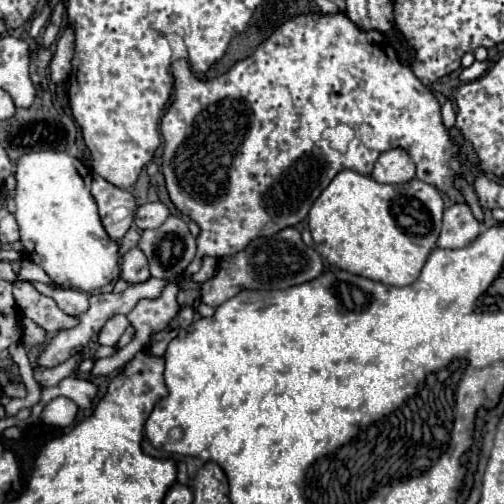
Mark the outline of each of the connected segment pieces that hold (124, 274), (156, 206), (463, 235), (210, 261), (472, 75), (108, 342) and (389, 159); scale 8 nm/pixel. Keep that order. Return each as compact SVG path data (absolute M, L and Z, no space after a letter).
M129 248L123 254L121 260L121 278L125 282L131 284L139 284L149 280L149 266L147 266L147 258L139 248Z
M147 202L147 204L137 208L135 224L137 224L139 230L159 228L165 222L167 216L169 216L169 210L161 202Z
M457 202L449 206L443 214L443 230L439 234L439 248L463 248L479 236L481 222L473 216L469 204Z
M205 258L201 270L199 270L191 280L197 282L197 284L203 284L203 282L207 282L211 276L215 276L215 272L217 272L217 258Z
M475 62L473 66L469 66L469 68L463 68L463 70L461 70L459 80L461 80L461 82L475 80L475 78L479 78L485 70L487 70L487 64L485 64L485 62Z
M113 316L99 332L99 344L101 346L115 346L123 334L123 330L129 326L129 320L125 316Z
M393 148L377 158L371 176L381 184L403 184L415 178L415 164L405 150Z

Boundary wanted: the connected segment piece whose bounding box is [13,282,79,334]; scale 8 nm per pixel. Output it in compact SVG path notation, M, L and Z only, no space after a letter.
M15 282L13 296L15 296L17 308L23 312L23 316L33 320L45 332L53 334L53 332L59 332L65 328L72 328L79 323L77 316L61 312L59 306L55 304L55 300L39 294L31 282Z

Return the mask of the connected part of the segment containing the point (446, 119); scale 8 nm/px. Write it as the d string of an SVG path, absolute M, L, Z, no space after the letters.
M447 100L441 108L441 116L443 116L443 124L447 130L451 130L455 126L455 112L453 112L453 104Z

